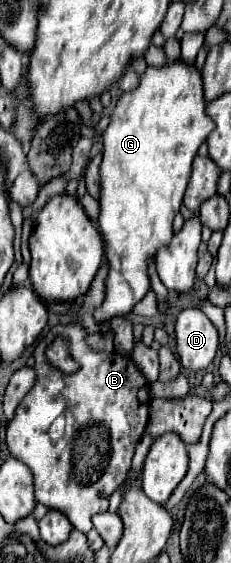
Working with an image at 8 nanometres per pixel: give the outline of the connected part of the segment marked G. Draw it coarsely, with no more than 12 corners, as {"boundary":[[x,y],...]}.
{"boundary":[[147,67],[105,131],[101,335],[151,291],[205,115],[201,73]]}

